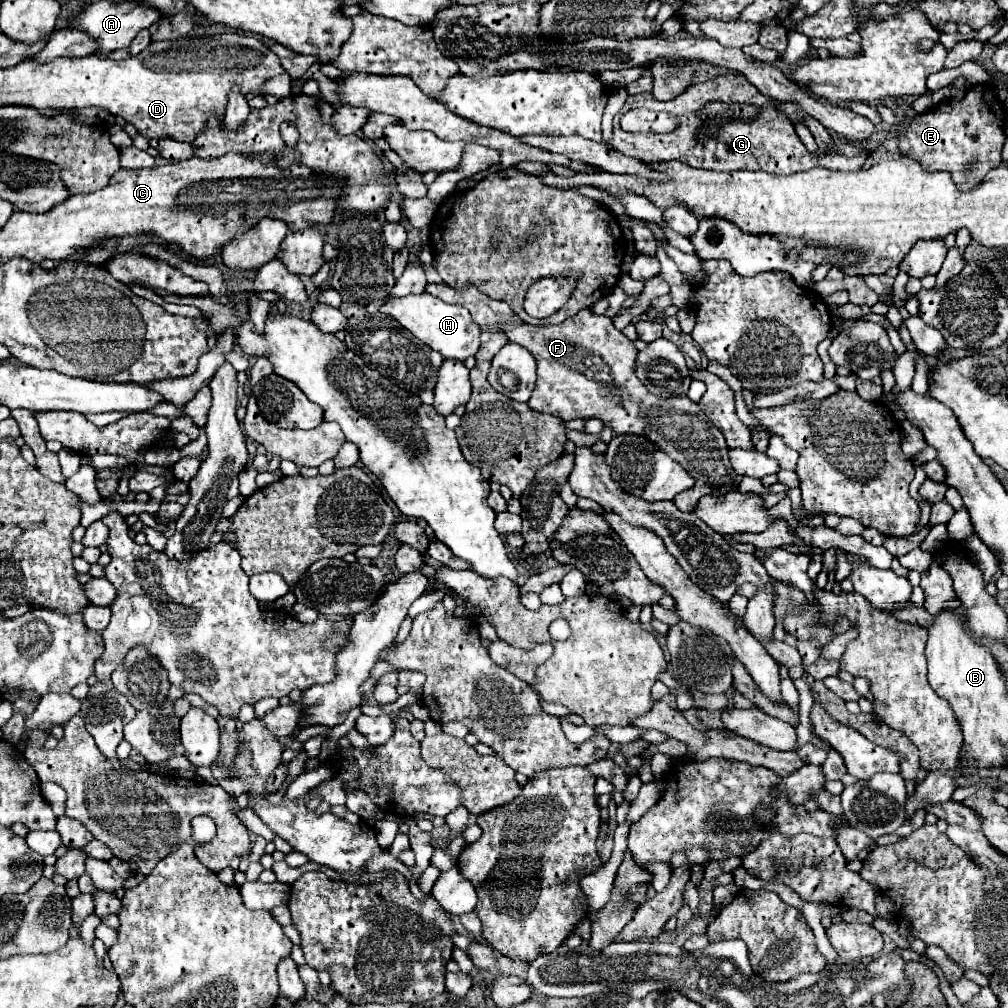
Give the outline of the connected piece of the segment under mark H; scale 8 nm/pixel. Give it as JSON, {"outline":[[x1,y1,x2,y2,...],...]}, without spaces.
{"outline":[[420,293,420,295,404,295,404,297,388,297,388,301,380,307,382,313,396,319,404,329,408,329,414,337,418,337,428,347,440,351,446,359,460,359,466,361,466,357,476,355,480,347,480,327,472,321,468,309,460,305,448,305,442,299]]}

